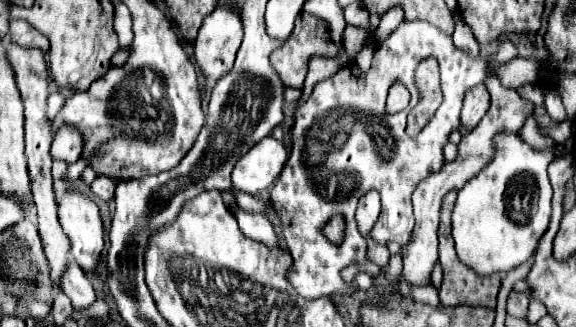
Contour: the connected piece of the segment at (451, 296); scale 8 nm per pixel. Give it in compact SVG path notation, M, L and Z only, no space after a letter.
M451 190L443 196L443 206L441 206L441 224L439 224L439 264L443 268L443 282L439 288L439 300L445 306L453 304L489 304L495 308L497 304L497 292L501 286L501 276L499 274L489 274L489 276L479 276L471 268L467 268L455 254L453 248L453 238L451 238L451 210L457 198L457 190Z

